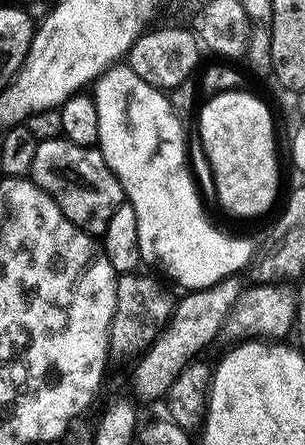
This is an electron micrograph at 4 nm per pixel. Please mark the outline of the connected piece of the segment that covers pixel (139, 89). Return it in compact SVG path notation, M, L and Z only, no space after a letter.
M113 65L105 68L97 77L94 98L98 109L98 146L106 165L110 165L118 177L124 198L134 209L134 217L138 217L141 260L145 264L156 263L155 270L161 276L169 275L178 286L184 287L180 289L188 291L209 287L243 272L252 261L254 243L252 247L248 239L235 239L234 236L219 231L208 220L208 215L200 204L200 195L196 192L196 183L192 180L192 171L188 168L188 155L184 152L185 124L174 113L168 95L161 88L142 81L142 77L138 77L132 67Z

